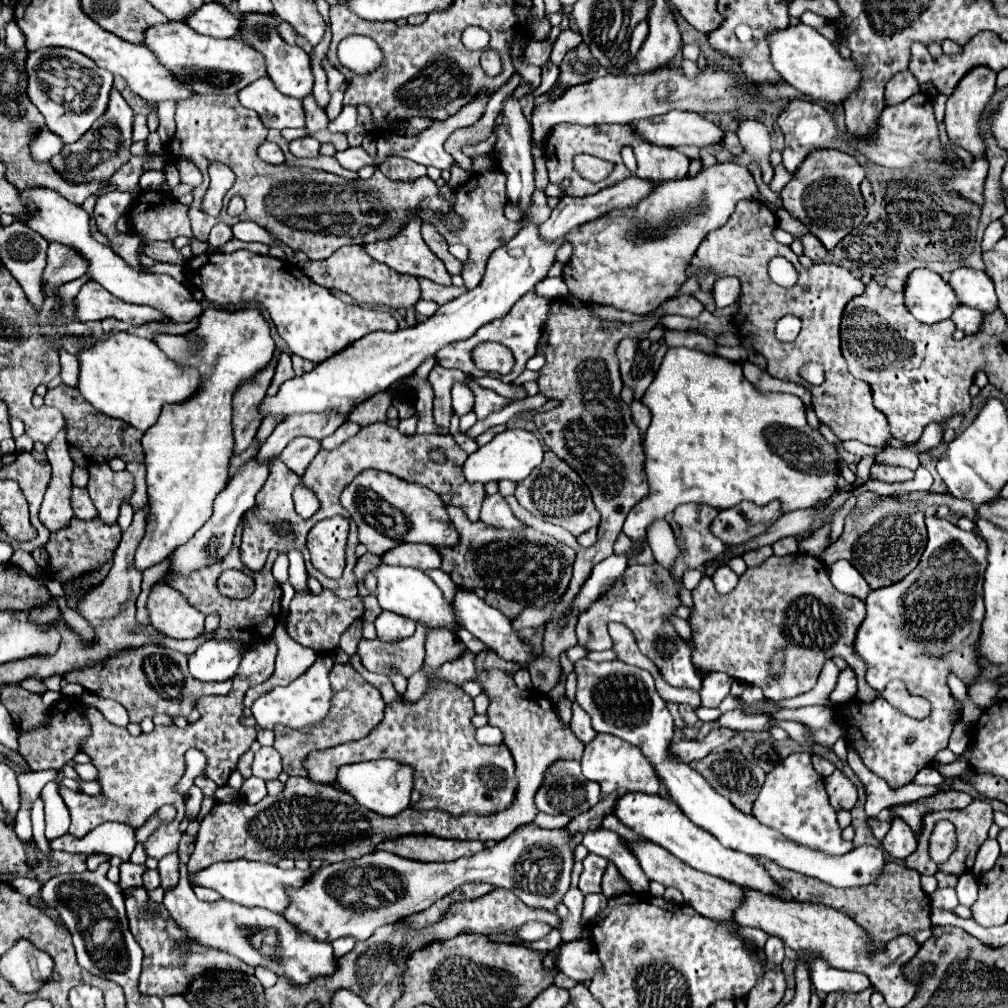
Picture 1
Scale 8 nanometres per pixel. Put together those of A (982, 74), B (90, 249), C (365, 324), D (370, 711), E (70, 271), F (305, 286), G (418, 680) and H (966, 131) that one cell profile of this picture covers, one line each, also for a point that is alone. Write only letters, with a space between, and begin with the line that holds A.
A H
B
C F
D
E
G

